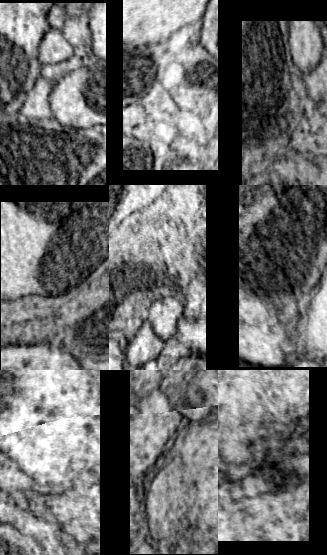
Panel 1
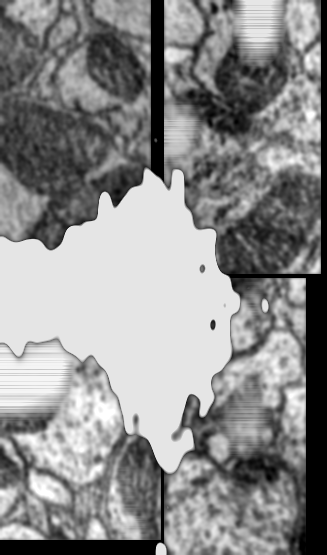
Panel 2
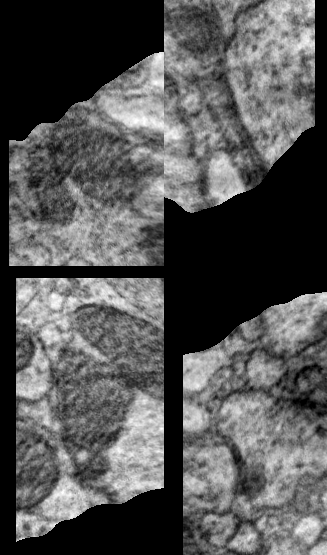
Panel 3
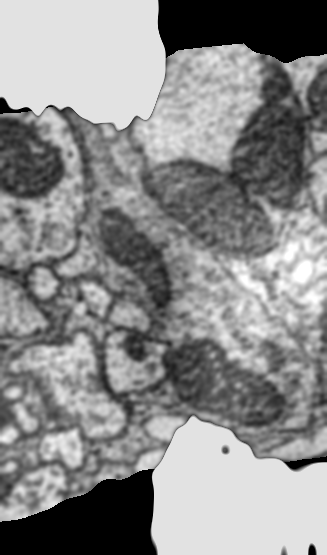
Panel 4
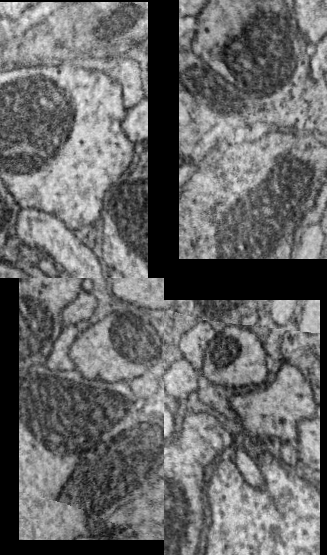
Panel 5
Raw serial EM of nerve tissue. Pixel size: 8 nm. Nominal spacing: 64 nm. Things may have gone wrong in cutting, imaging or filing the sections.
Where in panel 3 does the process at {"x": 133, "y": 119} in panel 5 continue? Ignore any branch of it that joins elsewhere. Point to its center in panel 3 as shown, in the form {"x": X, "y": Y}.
{"x": 309, "y": 529}

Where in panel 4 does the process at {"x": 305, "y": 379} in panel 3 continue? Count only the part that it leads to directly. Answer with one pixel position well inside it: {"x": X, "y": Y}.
{"x": 30, "y": 424}

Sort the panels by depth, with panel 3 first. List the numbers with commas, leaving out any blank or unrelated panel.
3, 1, 4, 2, 5

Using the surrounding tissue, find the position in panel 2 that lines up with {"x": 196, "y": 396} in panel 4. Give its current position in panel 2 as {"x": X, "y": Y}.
{"x": 283, "y": 257}

